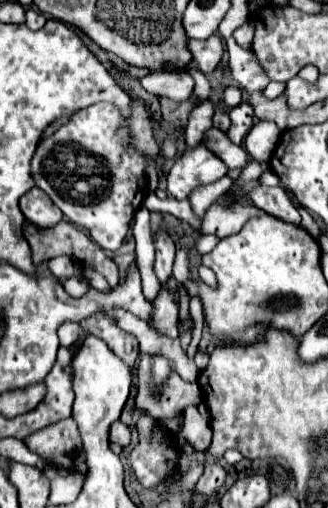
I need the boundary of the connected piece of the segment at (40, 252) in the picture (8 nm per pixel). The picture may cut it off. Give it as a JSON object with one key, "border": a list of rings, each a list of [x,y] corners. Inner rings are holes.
{"border":[[[60,220],[56,226],[42,230],[42,228],[38,228],[38,226],[30,224],[30,222],[24,222],[22,232],[24,232],[24,238],[28,240],[28,244],[30,244],[30,248],[32,248],[32,260],[34,260],[36,266],[42,264],[42,262],[46,262],[46,260],[50,260],[50,258],[54,258],[54,256],[66,254],[66,256],[74,256],[74,258],[76,258],[80,264],[84,264],[84,266],[96,266],[96,270],[108,280],[110,286],[116,286],[116,284],[120,282],[118,266],[114,264],[114,260],[112,260],[110,256],[106,256],[104,250],[102,250],[98,244],[94,244],[94,242],[90,240],[90,236],[88,236],[86,232],[82,232],[80,228],[76,228],[74,224],[70,224],[70,222],[66,222],[66,220]]]}

